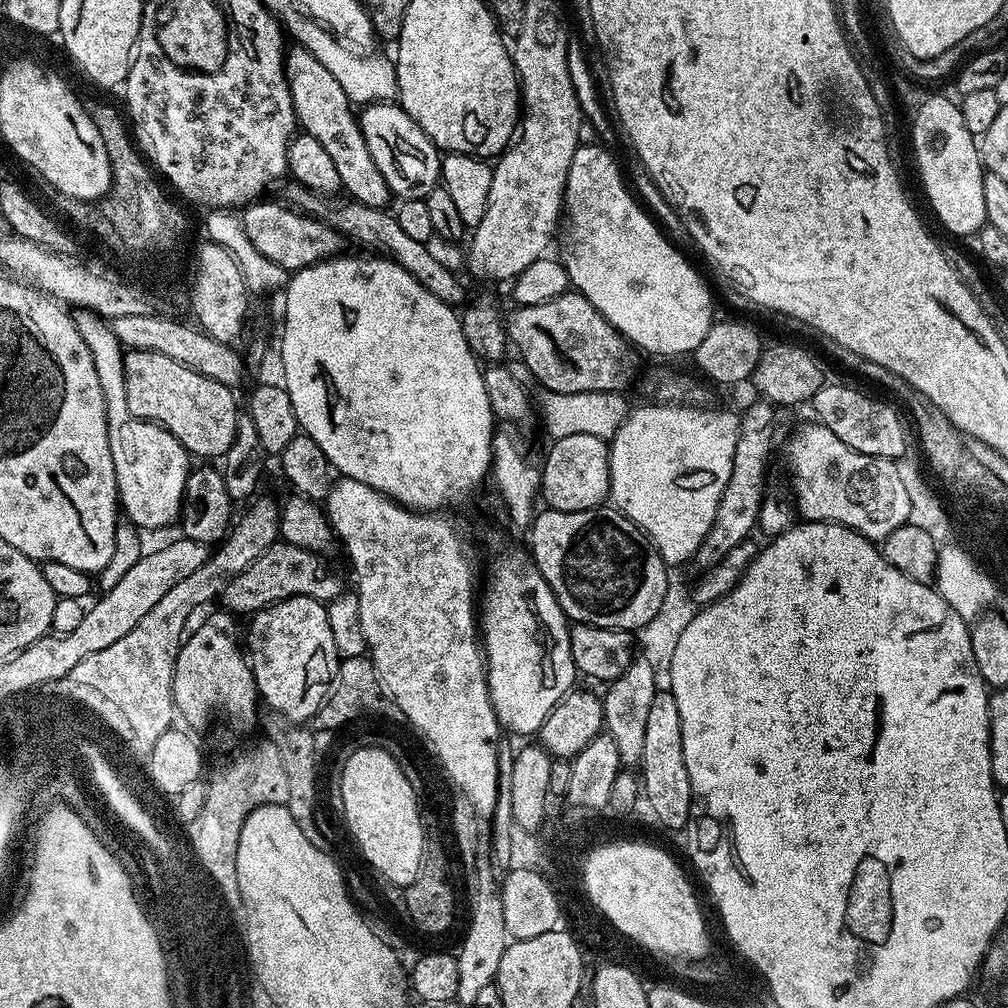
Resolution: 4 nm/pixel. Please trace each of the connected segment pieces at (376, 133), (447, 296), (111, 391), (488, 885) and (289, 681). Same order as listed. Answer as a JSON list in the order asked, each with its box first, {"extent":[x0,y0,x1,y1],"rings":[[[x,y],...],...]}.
[{"extent":[358,103,441,200],"rings":[[[399,103],[369,104],[359,113],[358,119],[366,146],[370,150],[370,158],[374,158],[374,166],[378,166],[382,178],[386,178],[389,193],[396,195],[397,192],[404,200],[423,200],[430,194],[430,190],[438,187],[441,183],[441,149],[432,143]]]},{"extent":[330,202,464,306],"rings":[[[354,202],[352,208],[354,209],[354,224],[344,224],[348,220],[348,210],[344,206],[340,207],[330,218],[336,231],[349,239],[352,237],[368,246],[386,251],[383,253],[409,272],[419,284],[426,286],[426,290],[430,290],[434,298],[453,306],[460,306],[464,300],[464,288],[460,285],[459,278],[431,252],[431,247],[427,243],[424,244],[408,237],[402,226],[398,225],[395,215],[387,209],[368,207],[358,202]]]},{"extent":[85,330,190,528],"rings":[[[90,330],[85,336],[86,346],[97,358],[105,356],[114,362],[112,376],[101,375],[104,408],[108,411],[108,437],[116,471],[118,504],[123,515],[137,528],[164,528],[180,515],[184,502],[184,487],[190,471],[190,453],[159,424],[151,420],[130,418],[124,389],[124,352],[111,330]]]},{"extent":[455,869,510,1006],"rings":[[[486,869],[476,872],[476,897],[472,900],[472,921],[468,924],[468,933],[460,944],[460,952],[455,953],[458,962],[458,994],[456,1000],[471,1006],[474,998],[486,986],[496,979],[498,962],[502,962],[502,954],[506,954],[510,937],[506,930],[506,922],[502,918],[502,902],[498,891],[498,880],[495,880]]]},{"extent":[246,596,342,722],"rings":[[[309,596],[279,600],[269,608],[261,608],[251,617],[246,652],[252,665],[259,699],[287,720],[308,722],[336,683],[342,653],[336,649],[336,632],[328,621],[323,603]]]}]

